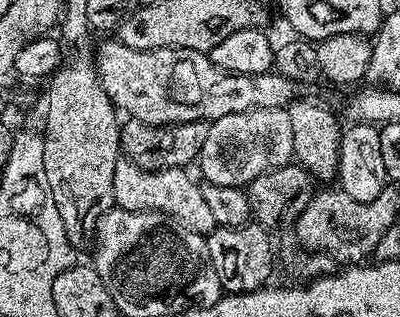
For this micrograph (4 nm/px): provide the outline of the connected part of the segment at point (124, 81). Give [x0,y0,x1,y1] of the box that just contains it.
[95,39,306,125]

